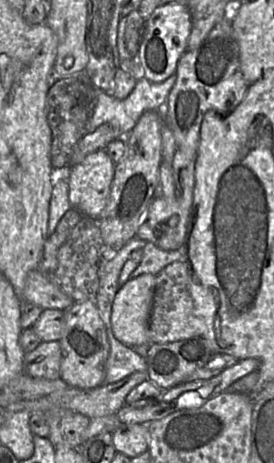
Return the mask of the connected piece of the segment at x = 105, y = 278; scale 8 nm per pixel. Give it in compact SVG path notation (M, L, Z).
M134 237L118 249L111 260L100 262L98 270L99 288L95 298L95 305L107 329L111 329L111 312L113 301L119 289L118 279L121 269L130 258L130 254L136 249L143 249L145 244L146 241Z

